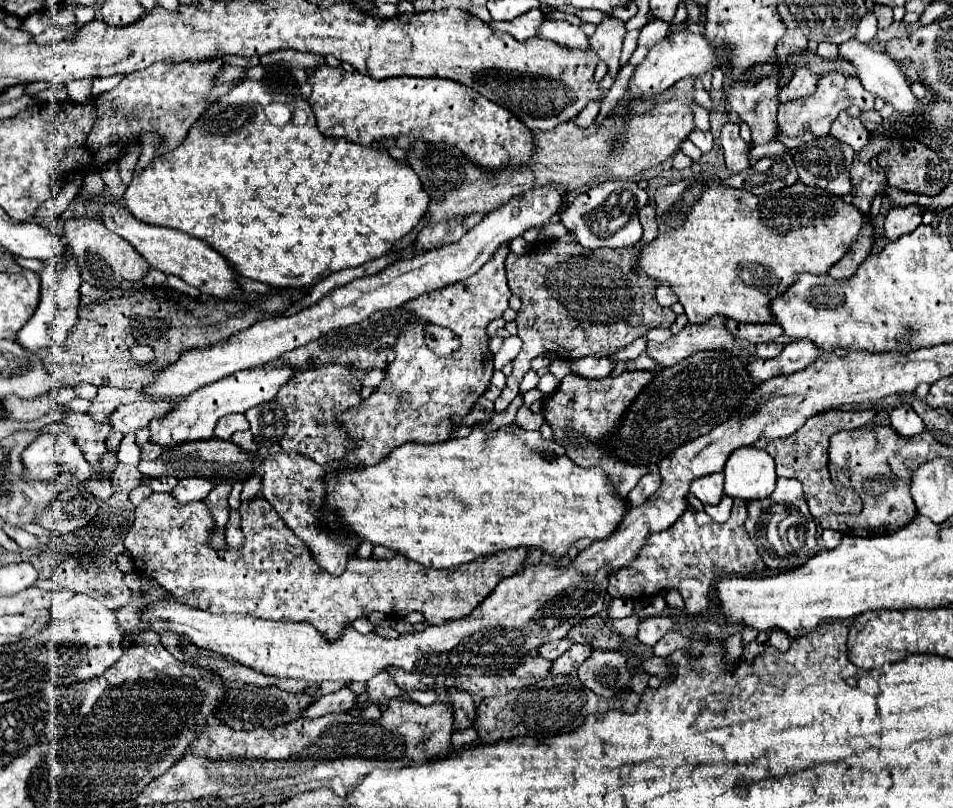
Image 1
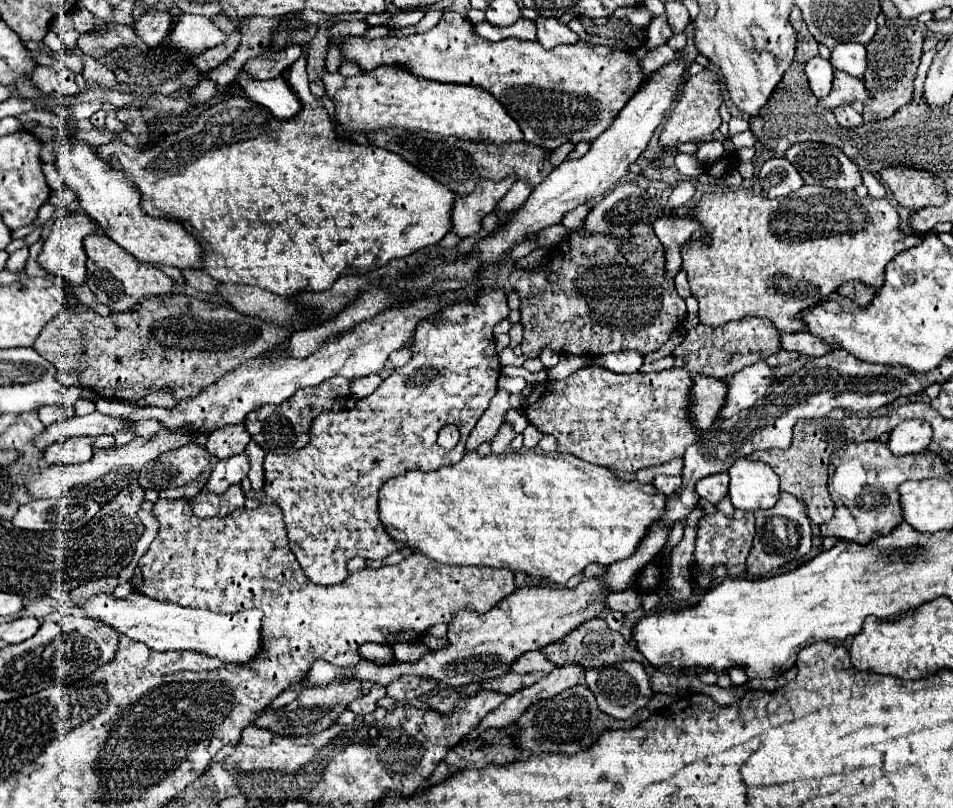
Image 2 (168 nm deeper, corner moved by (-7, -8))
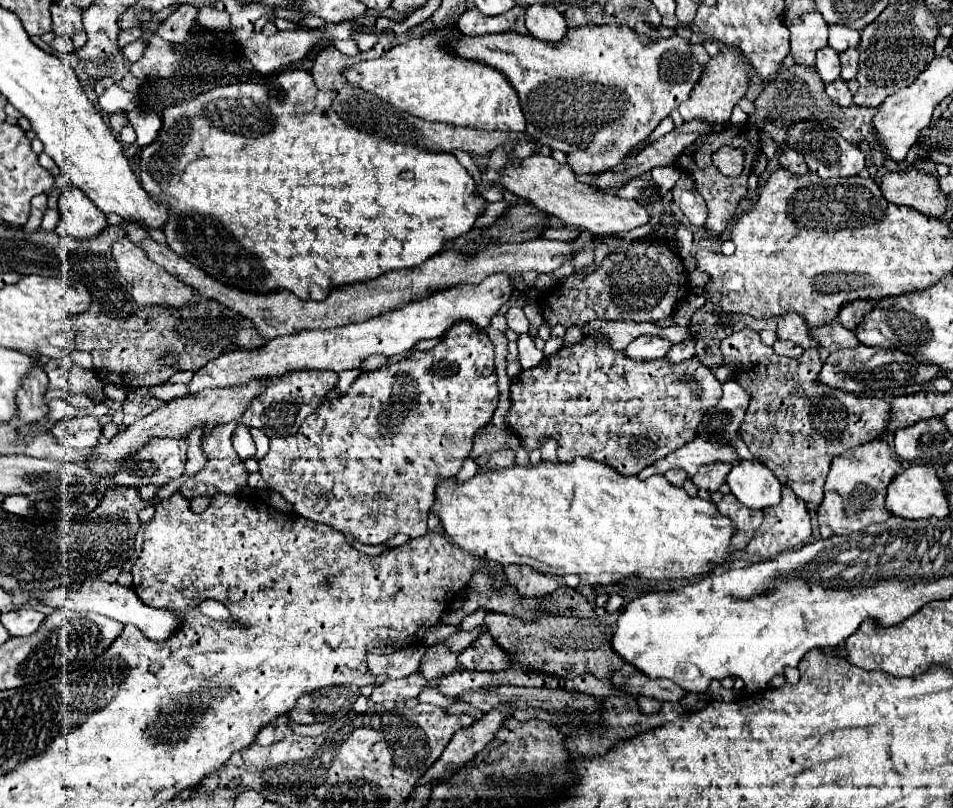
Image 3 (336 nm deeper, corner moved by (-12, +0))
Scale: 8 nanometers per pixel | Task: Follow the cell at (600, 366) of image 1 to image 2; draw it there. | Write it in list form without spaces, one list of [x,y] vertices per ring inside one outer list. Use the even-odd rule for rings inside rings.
[[[620,351],[620,353],[598,355],[592,359],[592,363],[598,363],[600,367],[614,373],[636,373],[642,367],[644,357],[638,355],[636,351]]]

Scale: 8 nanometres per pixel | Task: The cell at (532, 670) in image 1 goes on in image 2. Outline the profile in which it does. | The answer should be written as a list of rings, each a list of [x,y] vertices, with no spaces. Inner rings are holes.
[[[506,673],[502,677],[490,679],[480,683],[480,689],[488,689],[488,691],[498,691],[504,695],[512,695],[524,687],[534,685],[538,679],[542,679],[546,673],[530,673],[530,675],[518,675],[518,673]]]

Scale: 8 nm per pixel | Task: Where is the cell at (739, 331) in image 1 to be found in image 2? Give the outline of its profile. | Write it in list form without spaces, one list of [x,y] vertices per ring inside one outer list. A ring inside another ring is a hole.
[[[808,331],[802,333],[784,333],[782,335],[782,349],[786,351],[798,351],[802,355],[808,357],[822,357],[830,351],[834,351],[834,347],[822,343],[822,339],[818,339],[816,335],[810,335]]]

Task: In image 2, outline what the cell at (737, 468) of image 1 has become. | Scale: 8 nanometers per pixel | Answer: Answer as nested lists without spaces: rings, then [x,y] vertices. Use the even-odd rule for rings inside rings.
[[[742,457],[728,469],[728,473],[730,473],[728,497],[736,509],[756,511],[770,509],[776,505],[780,497],[778,491],[780,479],[770,465]]]

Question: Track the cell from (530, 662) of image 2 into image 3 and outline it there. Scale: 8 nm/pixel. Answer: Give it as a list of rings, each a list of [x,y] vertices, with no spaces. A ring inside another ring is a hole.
[[[483,631],[465,651],[457,657],[463,669],[483,669],[483,671],[501,671],[515,665],[515,655],[503,651],[489,631]]]

